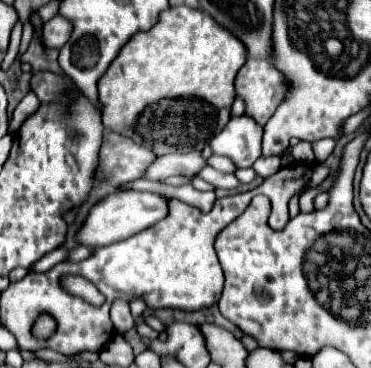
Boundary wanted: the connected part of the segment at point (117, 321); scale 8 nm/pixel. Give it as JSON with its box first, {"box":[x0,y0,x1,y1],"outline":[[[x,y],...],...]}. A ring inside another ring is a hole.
{"box":[110,303,134,333],"outline":[[[114,303],[114,307],[110,309],[110,317],[112,317],[112,325],[118,333],[126,333],[134,327],[134,319],[130,315],[128,303],[126,303],[126,307],[116,307],[116,303]]]}

